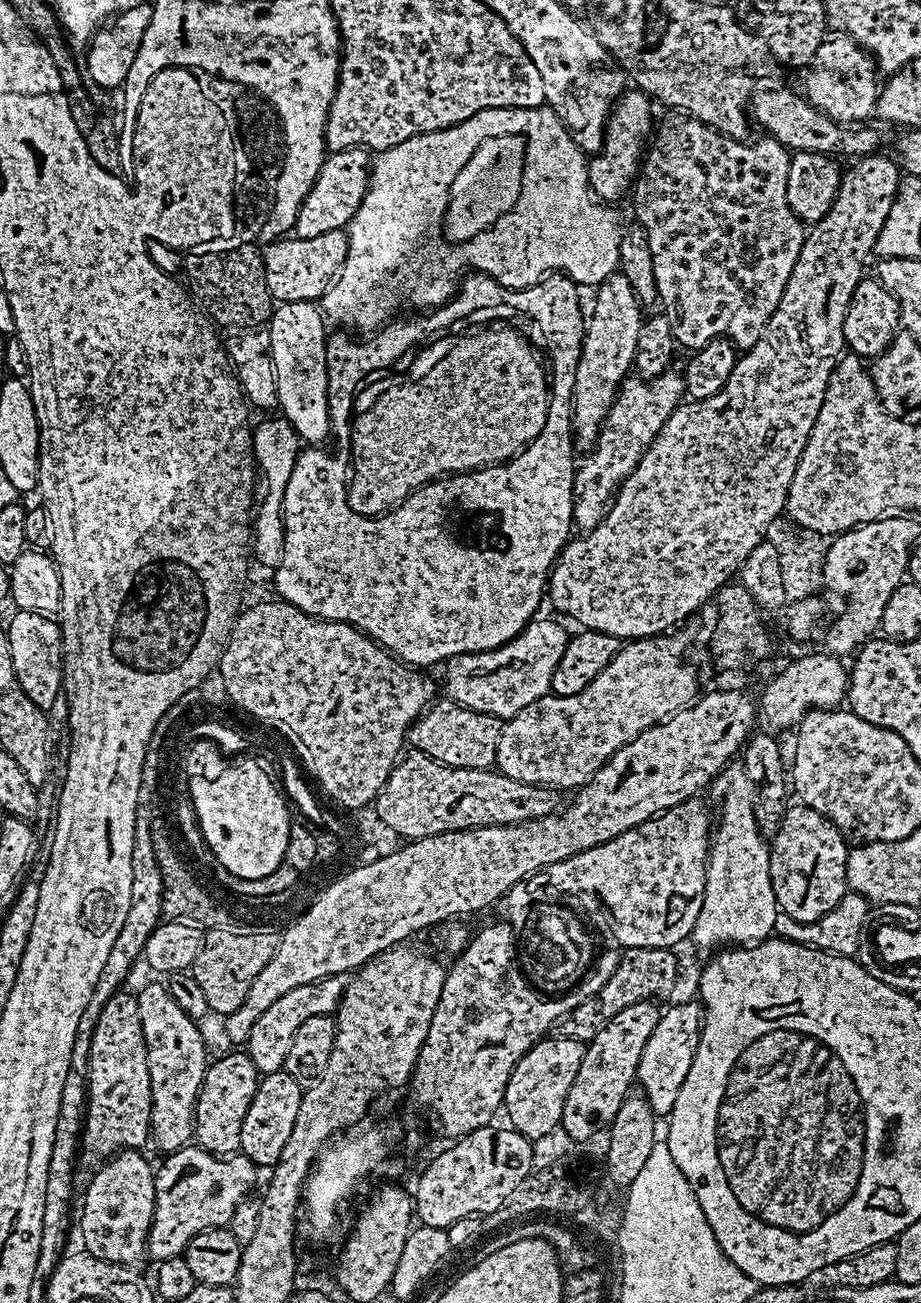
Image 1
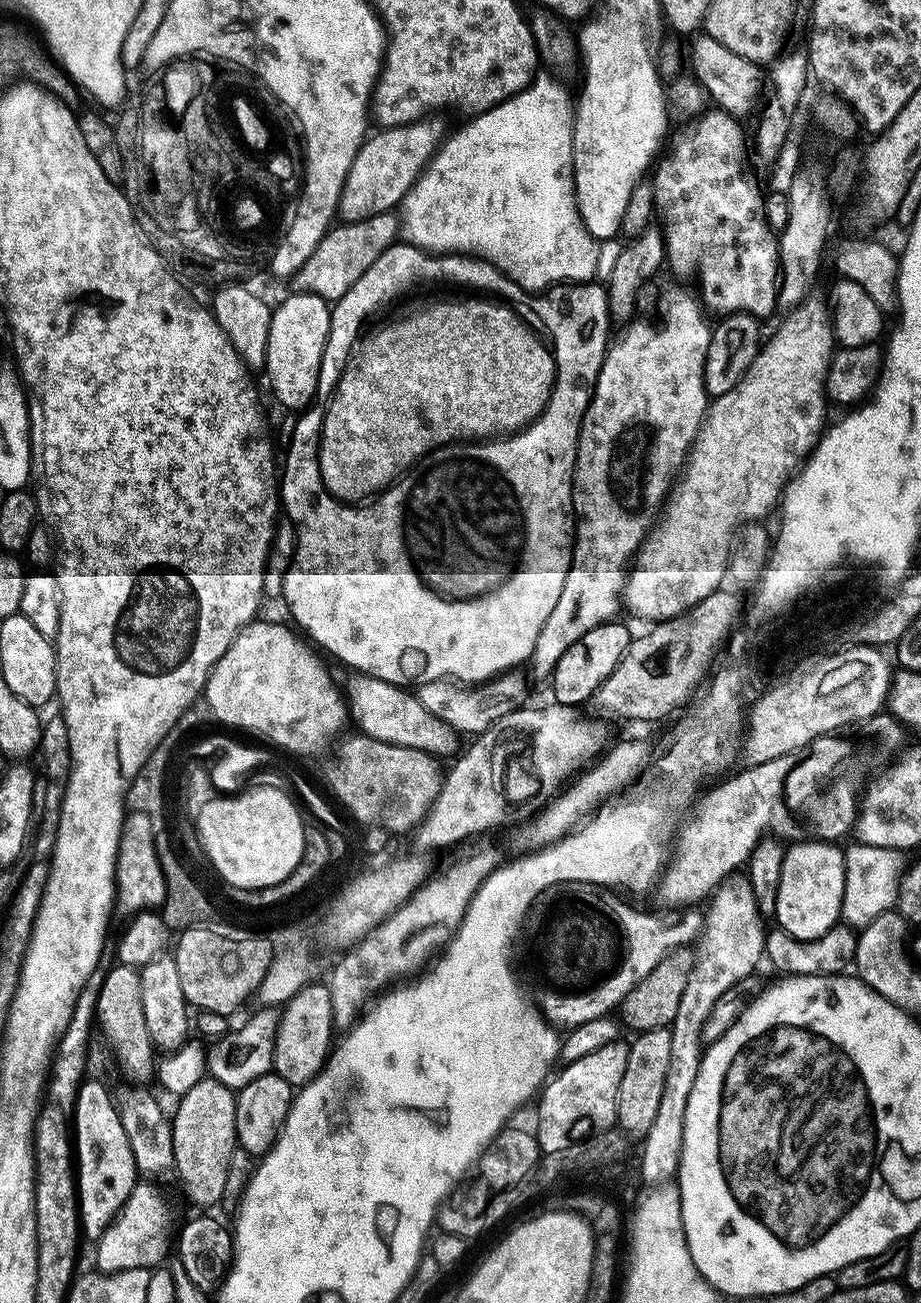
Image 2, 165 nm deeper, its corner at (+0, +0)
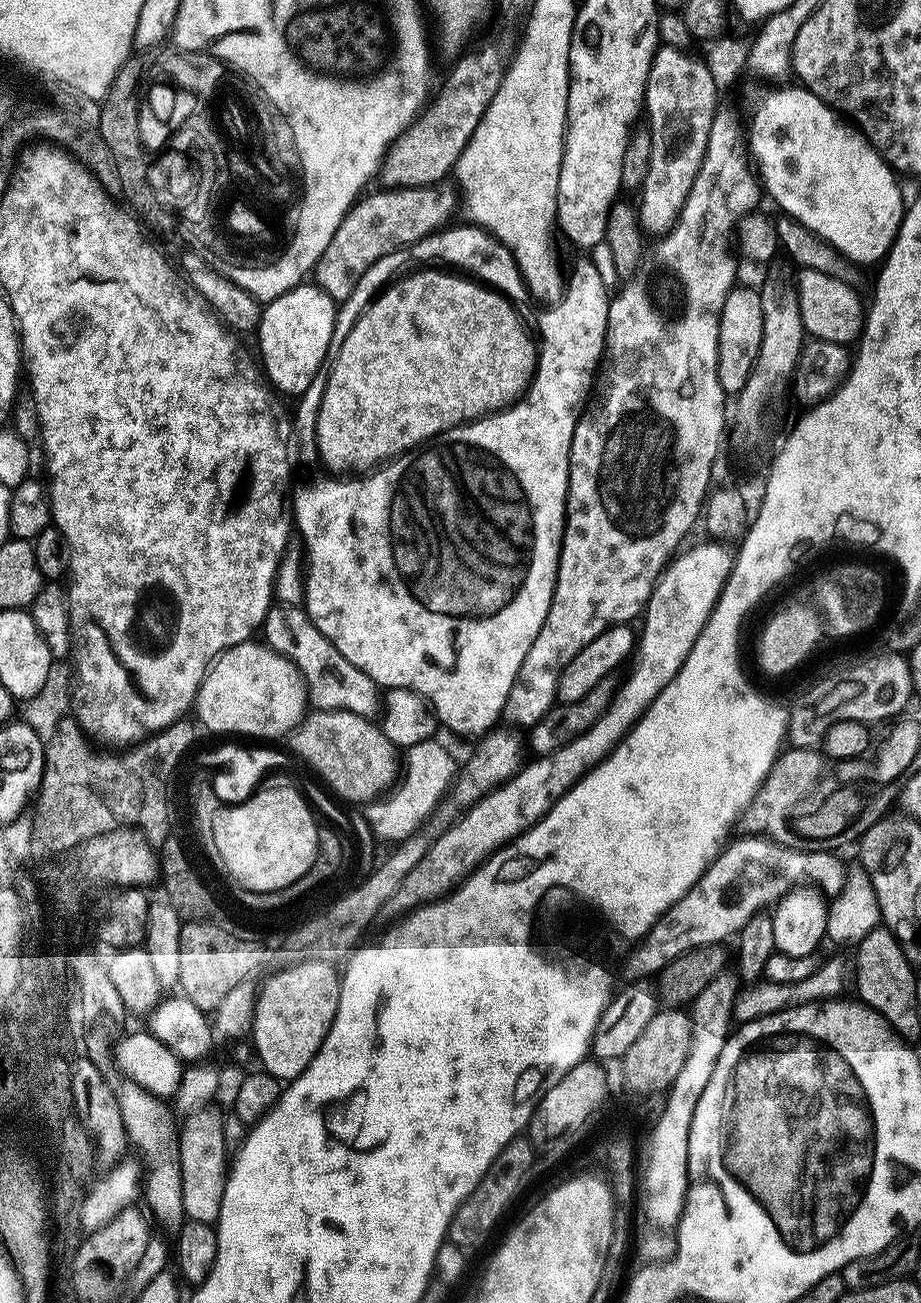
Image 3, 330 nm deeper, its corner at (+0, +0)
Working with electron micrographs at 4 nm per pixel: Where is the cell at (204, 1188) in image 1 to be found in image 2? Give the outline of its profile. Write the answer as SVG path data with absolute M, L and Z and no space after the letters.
M137 1183L123 1211L95 1245L95 1267L102 1272L121 1272L131 1268L155 1269L169 1259L168 1239L171 1236L173 1239L172 1216L168 1213L163 1194L152 1184Z

